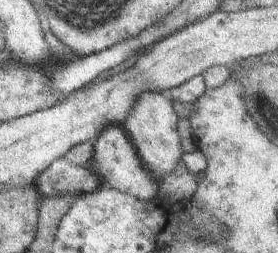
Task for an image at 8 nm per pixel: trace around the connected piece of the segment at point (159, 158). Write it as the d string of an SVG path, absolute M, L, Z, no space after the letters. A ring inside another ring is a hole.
M144 91L132 103L124 128L144 166L155 179L168 174L181 161L183 148L178 132L178 115L173 109L171 98L160 91Z

